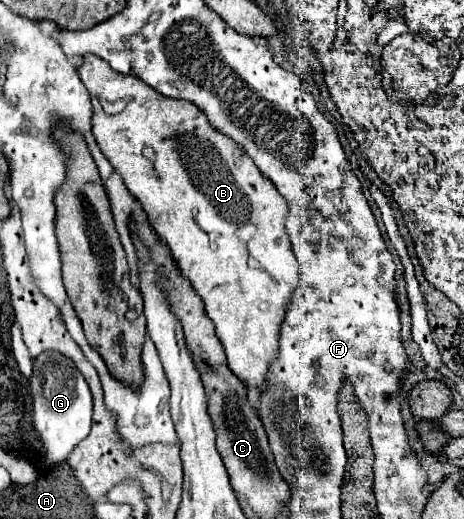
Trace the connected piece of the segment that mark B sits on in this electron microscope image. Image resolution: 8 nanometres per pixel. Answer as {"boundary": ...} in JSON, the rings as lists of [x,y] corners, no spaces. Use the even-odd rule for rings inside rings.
{"boundary":[[[88,54],[84,56],[84,64],[78,68],[78,74],[82,78],[82,82],[86,84],[86,88],[92,94],[92,106],[94,106],[94,114],[92,114],[92,132],[94,138],[102,150],[102,154],[108,158],[108,162],[114,166],[114,170],[122,176],[126,188],[130,190],[130,194],[142,204],[150,226],[154,228],[154,232],[158,234],[158,238],[170,248],[170,254],[176,262],[176,266],[180,268],[182,276],[192,284],[194,292],[202,298],[204,302],[204,312],[206,316],[212,320],[214,328],[216,328],[216,336],[220,338],[226,358],[228,358],[228,368],[252,390],[256,390],[258,394],[264,394],[268,390],[268,370],[270,364],[274,362],[276,354],[278,354],[278,334],[280,328],[286,320],[286,306],[292,302],[294,290],[300,284],[300,266],[296,260],[296,254],[292,250],[292,242],[290,242],[290,234],[286,234],[286,218],[290,214],[290,206],[286,206],[286,200],[282,198],[282,194],[278,194],[278,190],[274,190],[274,184],[270,180],[266,180],[266,176],[258,170],[258,166],[254,166],[252,158],[242,150],[242,146],[238,146],[232,138],[224,138],[224,134],[220,130],[214,130],[214,126],[210,126],[210,120],[206,118],[206,114],[202,114],[202,110],[198,110],[198,106],[194,106],[192,102],[186,102],[182,98],[168,98],[164,94],[158,94],[158,90],[152,90],[150,86],[146,86],[146,82],[142,82],[140,78],[132,76],[132,74],[118,74],[116,70],[110,70],[110,66],[106,66],[106,62],[102,62],[102,58]],[[128,98],[130,102],[126,104],[126,108],[118,114],[108,114],[104,108],[104,102],[116,102]],[[144,146],[152,146],[156,150],[156,160],[150,162],[142,156],[142,148]],[[196,220],[214,220],[214,244],[210,242],[210,236],[206,230],[200,228],[200,224]]]}

